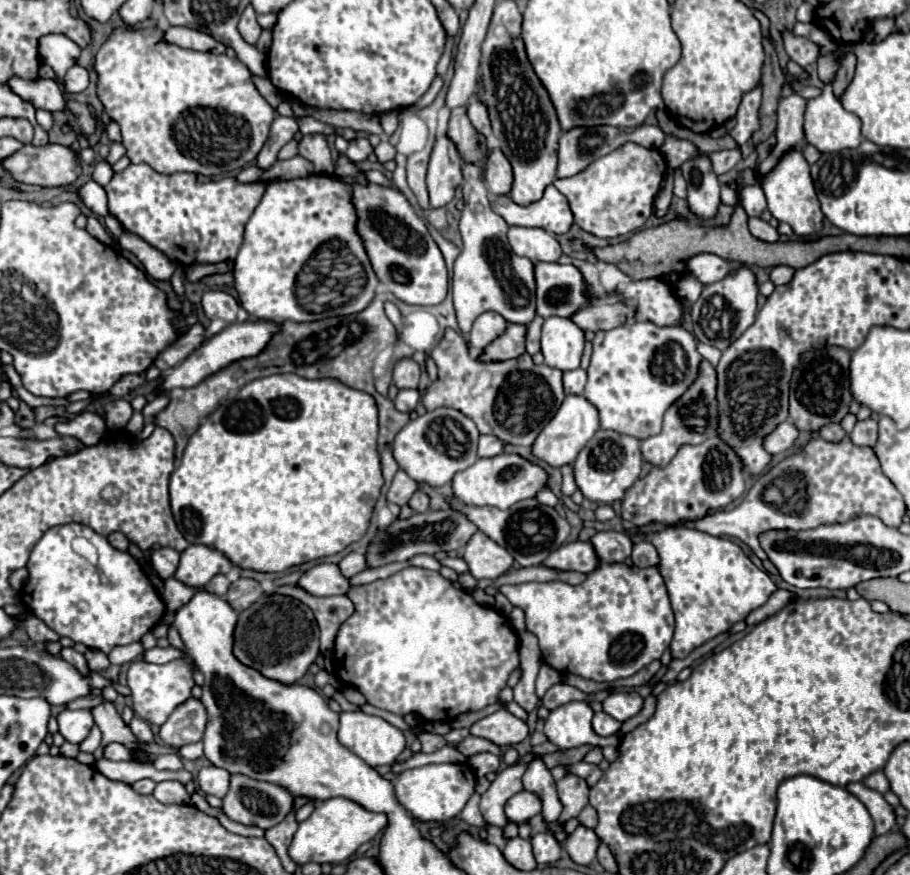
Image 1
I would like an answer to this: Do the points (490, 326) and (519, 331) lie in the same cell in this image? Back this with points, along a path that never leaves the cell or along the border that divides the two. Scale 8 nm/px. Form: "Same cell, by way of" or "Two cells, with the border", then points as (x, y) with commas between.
Two cells, with the border (476, 355), (481, 353), (481, 351), (484, 350), (486, 346), (489, 346), (496, 338), (498, 338), (498, 336), (501, 336), (506, 331), (508, 323)

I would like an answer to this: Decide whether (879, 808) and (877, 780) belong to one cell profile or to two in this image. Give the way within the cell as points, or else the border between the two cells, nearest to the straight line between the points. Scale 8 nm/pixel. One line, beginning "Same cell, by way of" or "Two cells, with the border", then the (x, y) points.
Two cells, with the border (862, 780), (868, 788), (878, 791), (880, 792), (880, 794), (883, 795)

